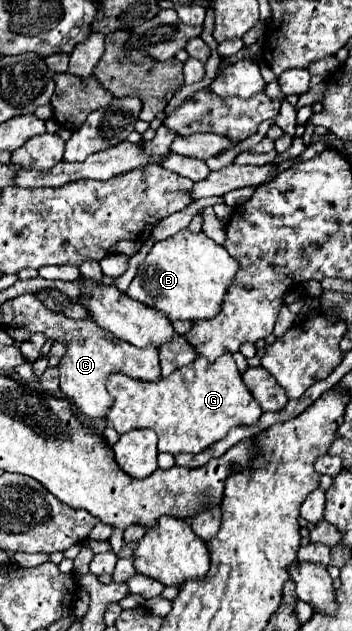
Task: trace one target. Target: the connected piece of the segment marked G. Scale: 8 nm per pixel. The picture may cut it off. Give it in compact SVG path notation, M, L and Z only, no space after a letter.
M223 354L215 362L207 362L205 358L199 356L195 362L183 368L177 368L171 376L159 378L157 382L143 382L143 380L135 380L117 372L107 378L107 390L113 396L113 406L109 408L105 416L107 422L119 434L125 434L127 430L133 430L133 428L151 428L159 436L159 452L171 452L171 454L179 454L179 452L199 454L209 444L225 438L225 434L231 428L255 424L259 416L263 414L263 410L259 408L251 392L247 392L247 386L243 384L241 372L237 370L231 354Z

